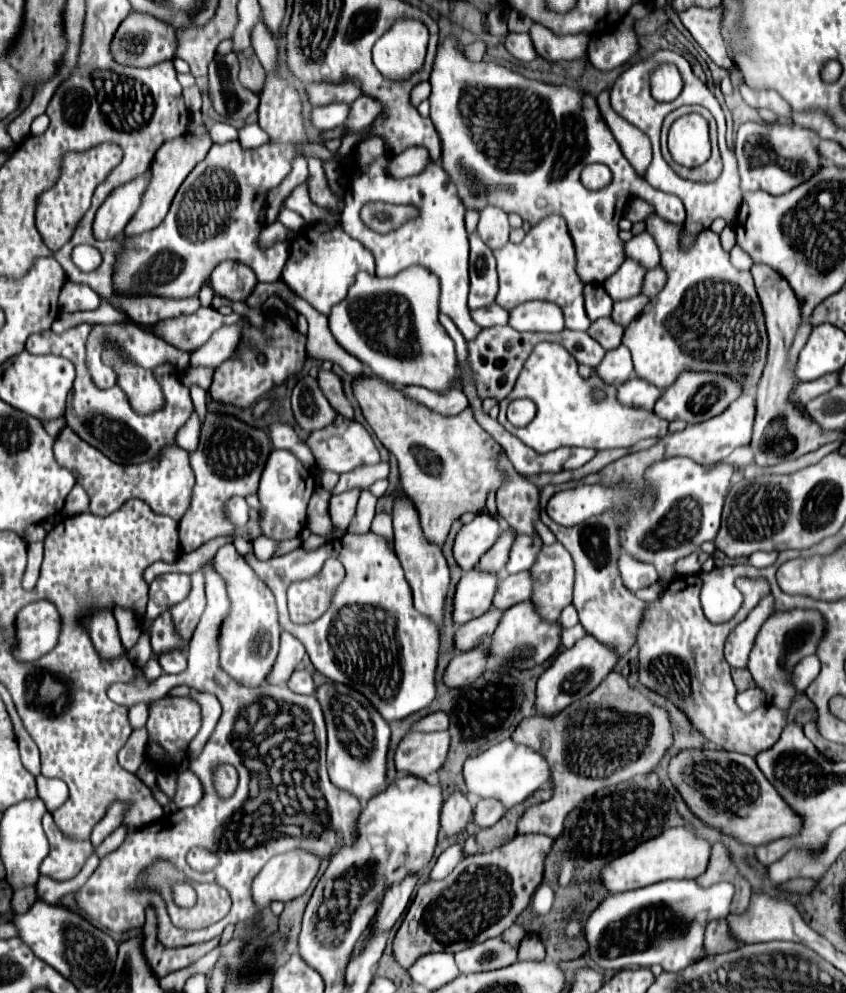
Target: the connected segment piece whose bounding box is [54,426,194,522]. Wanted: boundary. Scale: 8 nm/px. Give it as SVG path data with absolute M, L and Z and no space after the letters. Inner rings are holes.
M66 426L56 438L54 446L56 446L56 460L60 462L60 466L68 468L76 476L76 482L88 492L90 512L96 516L108 516L116 512L130 498L144 500L156 514L170 516L176 522L180 522L186 510L190 508L192 490L194 490L194 474L188 464L188 452L174 444L164 446L162 452L148 462L116 464L110 458L106 458L100 450L80 440Z

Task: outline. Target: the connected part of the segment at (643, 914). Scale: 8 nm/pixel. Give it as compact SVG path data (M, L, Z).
M664 880L656 882L646 888L620 892L608 896L596 912L588 918L588 944L590 944L590 958L606 970L620 970L626 966L652 966L660 964L666 972L678 972L692 962L700 960L706 951L704 949L704 930L708 922L726 918L730 914L730 902L734 896L732 882L718 882L708 888L702 888L696 880Z

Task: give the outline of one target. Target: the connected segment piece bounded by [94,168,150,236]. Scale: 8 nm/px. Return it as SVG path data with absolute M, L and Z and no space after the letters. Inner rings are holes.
M150 168L144 174L136 176L134 180L114 188L110 196L104 200L104 204L98 208L94 218L94 228L116 230L116 236L124 234L126 224L142 204L142 196L148 188L148 180L150 180Z

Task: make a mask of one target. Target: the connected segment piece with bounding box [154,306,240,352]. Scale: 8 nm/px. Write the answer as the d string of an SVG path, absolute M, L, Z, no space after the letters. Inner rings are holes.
M208 306L208 308L200 308L198 312L194 312L190 316L176 316L170 320L162 320L156 324L154 330L168 344L172 344L180 350L186 350L186 352L194 352L218 328L230 326L238 320L240 320L240 314L236 314L236 312L222 316L218 310Z

